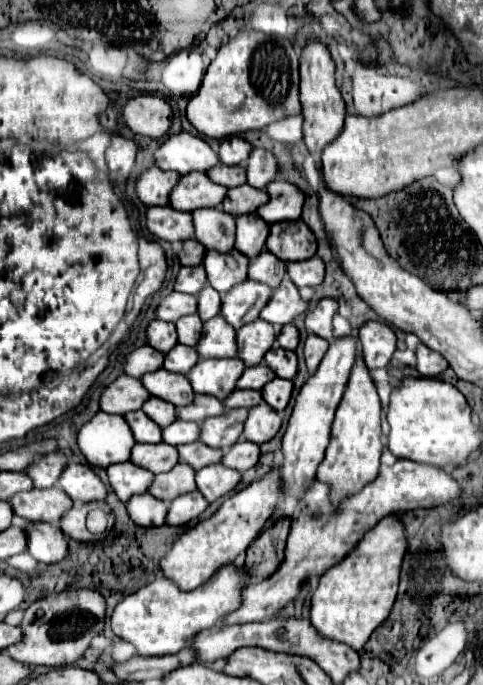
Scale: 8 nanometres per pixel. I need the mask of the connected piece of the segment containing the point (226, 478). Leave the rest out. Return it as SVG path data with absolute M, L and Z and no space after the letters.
M223 464L205 466L195 474L197 490L205 496L207 502L215 502L217 498L231 492L237 486L239 478L241 478L239 472L235 472L231 468L225 468Z

